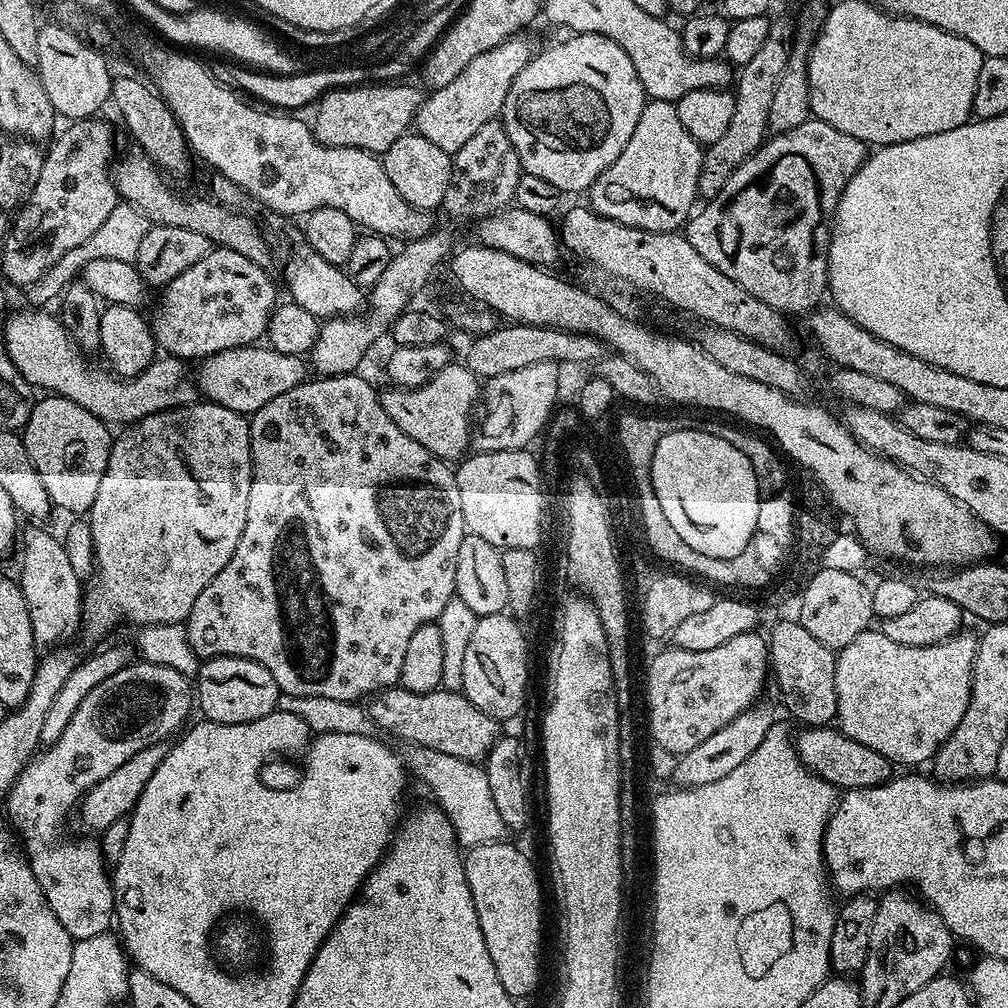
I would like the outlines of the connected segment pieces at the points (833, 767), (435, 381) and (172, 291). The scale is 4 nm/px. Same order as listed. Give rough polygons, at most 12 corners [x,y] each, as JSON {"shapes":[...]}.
{"shapes":[[[805,727],[796,753],[838,790],[885,784],[894,765],[839,727]],[[459,362],[417,388],[388,386],[398,430],[445,462],[474,436],[481,381]],[[213,247],[150,316],[167,355],[199,362],[265,335],[269,269]]]}

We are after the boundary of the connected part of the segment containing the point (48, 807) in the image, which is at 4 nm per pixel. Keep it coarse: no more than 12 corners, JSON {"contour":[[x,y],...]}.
{"contour":[[133,662],[82,698],[8,792],[7,819],[73,941],[114,924],[85,792],[193,711],[189,677]]}

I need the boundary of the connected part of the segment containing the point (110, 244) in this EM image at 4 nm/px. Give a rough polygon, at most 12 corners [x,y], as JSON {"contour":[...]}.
{"contour":[[116,203],[82,246],[66,250],[27,303],[48,306],[94,258],[135,261],[150,221]]}

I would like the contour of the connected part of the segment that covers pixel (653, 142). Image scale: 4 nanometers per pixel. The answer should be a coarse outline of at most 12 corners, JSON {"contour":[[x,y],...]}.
{"contour":[[649,99],[592,211],[683,229],[704,153],[673,101]]}

